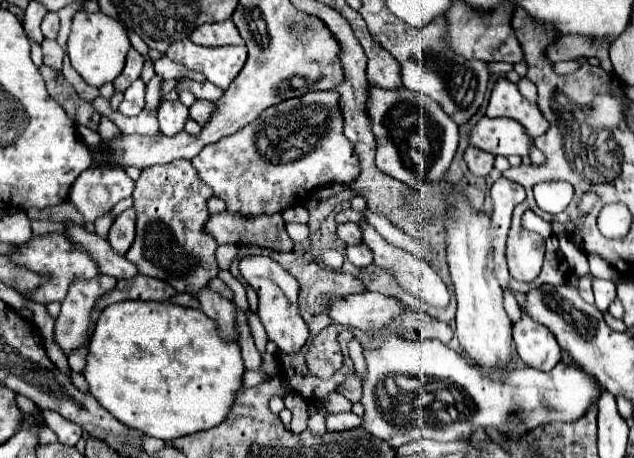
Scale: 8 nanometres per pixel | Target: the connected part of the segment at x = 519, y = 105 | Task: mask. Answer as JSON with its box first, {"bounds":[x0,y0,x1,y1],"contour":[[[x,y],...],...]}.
{"bounds":[487,77,549,139],"contour":[[[499,77],[497,83],[493,85],[491,99],[487,105],[487,115],[489,117],[509,117],[521,123],[531,139],[543,135],[549,129],[549,121],[541,115],[541,109],[537,103],[527,101],[515,83],[511,83],[505,77]]]}

